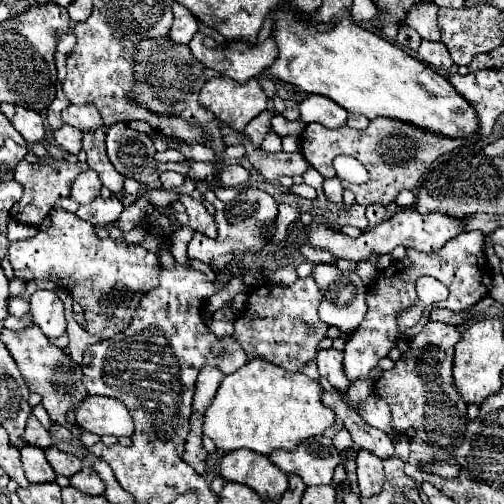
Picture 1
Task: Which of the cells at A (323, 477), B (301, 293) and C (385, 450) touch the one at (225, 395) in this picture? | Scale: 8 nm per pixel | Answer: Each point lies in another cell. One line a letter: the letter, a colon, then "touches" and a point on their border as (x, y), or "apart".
A: touches (297, 446)
B: touches (275, 364)
C: touches (323, 402)

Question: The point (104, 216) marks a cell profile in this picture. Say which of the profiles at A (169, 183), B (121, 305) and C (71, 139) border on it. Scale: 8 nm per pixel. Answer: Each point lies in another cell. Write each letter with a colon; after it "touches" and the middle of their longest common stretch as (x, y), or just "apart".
A: apart
B: touches (85, 220)
C: apart

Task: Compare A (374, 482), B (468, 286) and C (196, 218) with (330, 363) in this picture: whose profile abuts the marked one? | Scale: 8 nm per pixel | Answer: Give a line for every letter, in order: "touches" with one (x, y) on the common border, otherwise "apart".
A: apart
B: touches (344, 368)
C: apart

